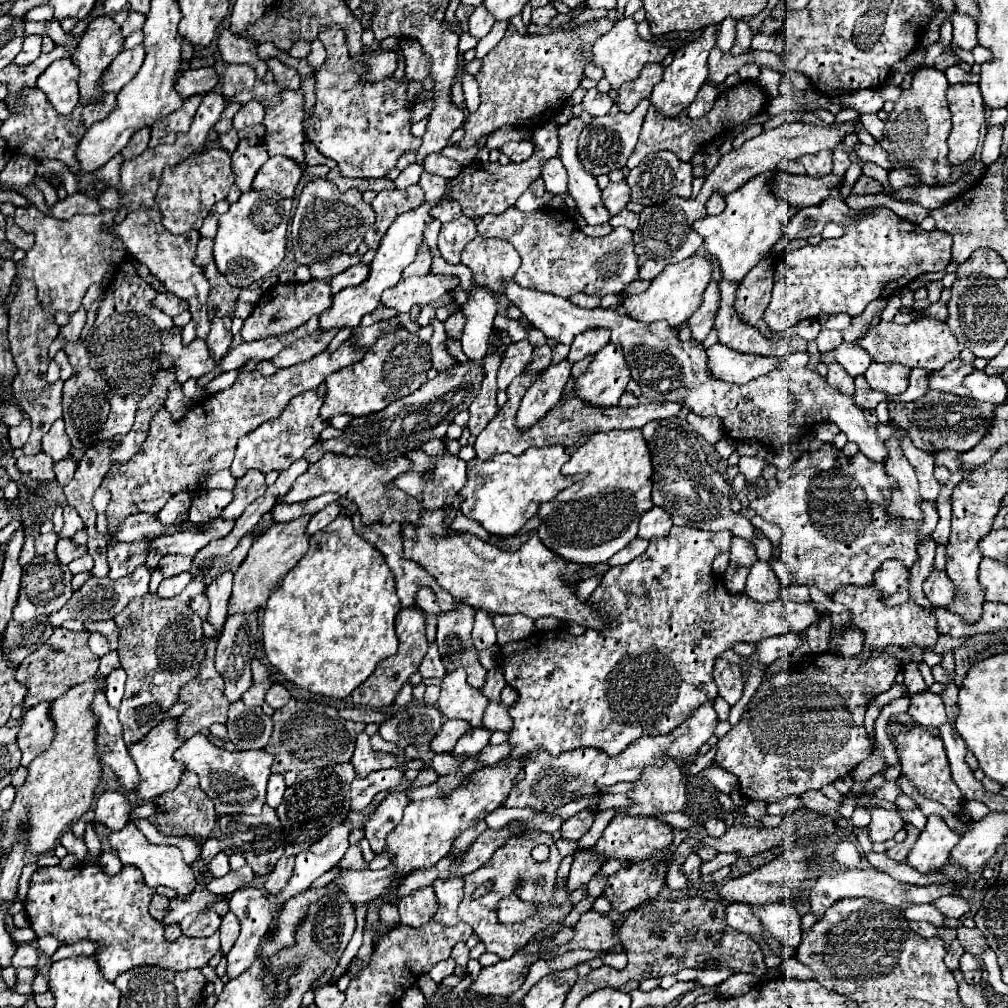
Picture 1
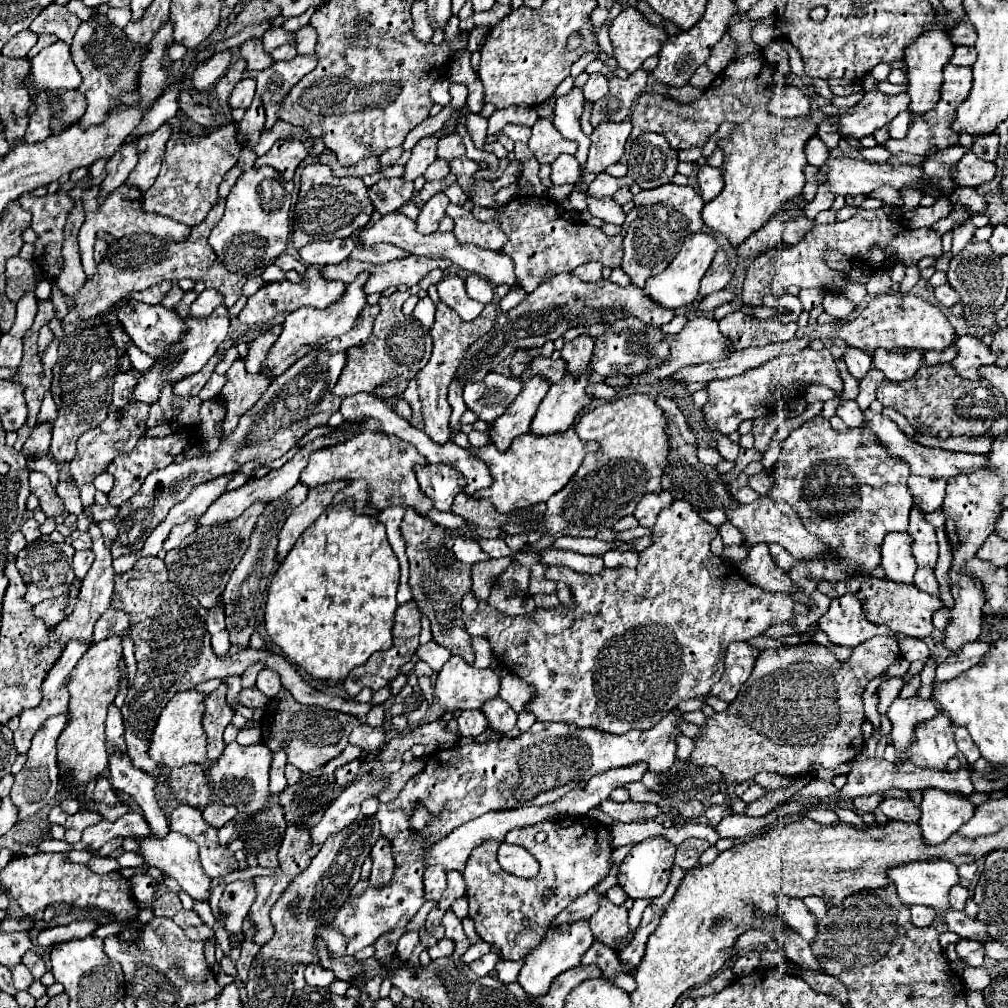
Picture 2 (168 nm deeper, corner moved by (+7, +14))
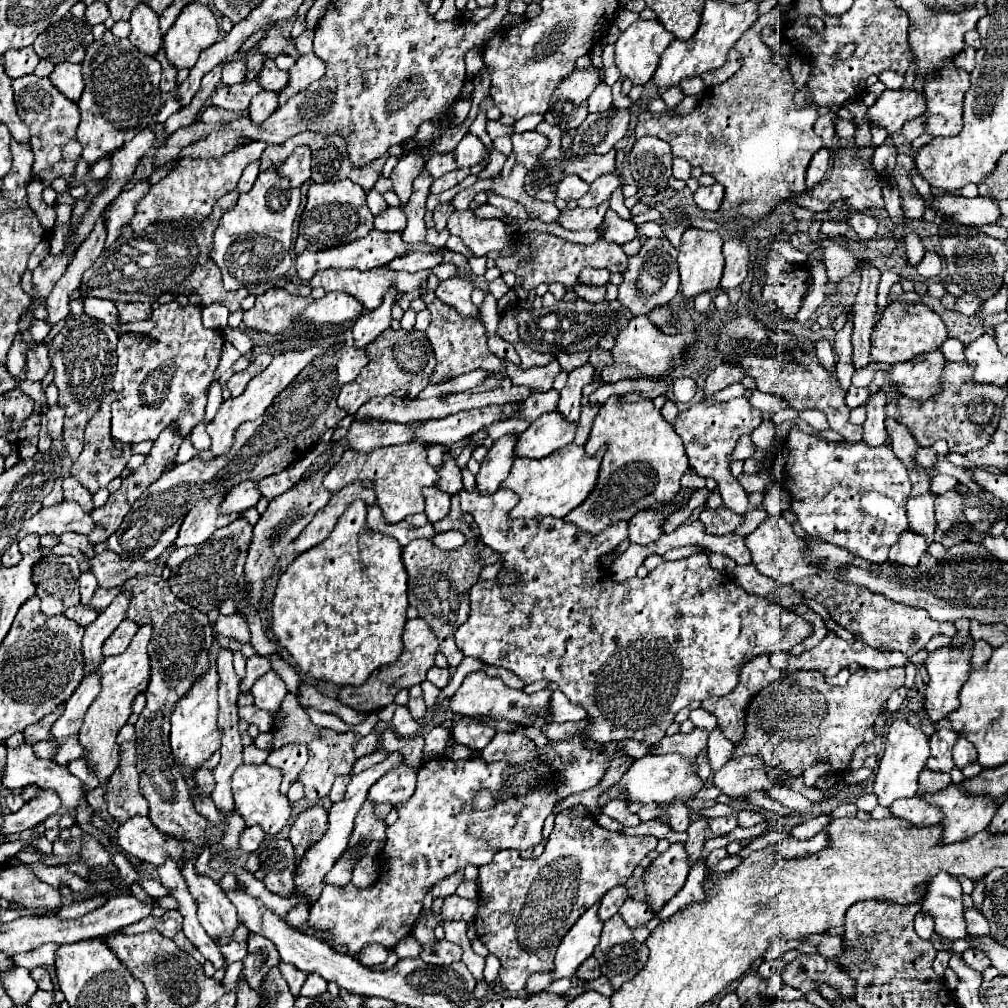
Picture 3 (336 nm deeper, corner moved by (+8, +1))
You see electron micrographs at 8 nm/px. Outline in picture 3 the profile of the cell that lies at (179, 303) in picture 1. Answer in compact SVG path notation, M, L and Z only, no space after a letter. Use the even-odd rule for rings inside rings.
M116 303L118 307L118 317L124 323L136 323L150 319L152 315L152 305L150 303Z

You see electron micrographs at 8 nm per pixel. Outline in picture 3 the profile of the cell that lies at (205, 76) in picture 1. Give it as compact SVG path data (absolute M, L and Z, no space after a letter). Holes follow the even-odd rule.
M230 61L222 69L222 85L242 83L244 75L246 75L246 63L244 61Z

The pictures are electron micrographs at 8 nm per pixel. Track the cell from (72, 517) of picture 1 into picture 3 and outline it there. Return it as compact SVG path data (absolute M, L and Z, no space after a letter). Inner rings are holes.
M66 477L62 489L64 489L64 501L76 501L86 513L90 513L90 511L94 509L94 505L92 505L92 495L88 495L88 493L80 487L80 483L76 483L76 479Z

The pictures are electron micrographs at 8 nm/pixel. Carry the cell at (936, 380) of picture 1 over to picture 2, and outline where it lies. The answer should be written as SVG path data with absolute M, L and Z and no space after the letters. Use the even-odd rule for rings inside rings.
M961 336L957 338L957 356L953 360L955 370L965 378L965 380L977 380L981 378L981 374L977 374L977 370L981 366L989 366L997 362L997 354L993 354L993 350L975 336Z

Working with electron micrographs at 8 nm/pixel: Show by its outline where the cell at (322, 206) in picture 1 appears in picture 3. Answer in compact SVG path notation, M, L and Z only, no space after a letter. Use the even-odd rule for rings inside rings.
M350 179L336 183L312 183L308 189L304 213L300 217L300 229L294 249L296 253L302 253L346 245L366 237L370 229L372 229L372 213L366 207L366 191L360 185L352 183Z

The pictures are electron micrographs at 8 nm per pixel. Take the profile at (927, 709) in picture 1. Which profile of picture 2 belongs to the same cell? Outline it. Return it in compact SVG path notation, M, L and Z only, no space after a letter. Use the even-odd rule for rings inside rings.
M897 698L889 710L887 718L891 720L891 738L893 738L893 748L899 754L899 760L907 760L909 746L913 744L913 730L919 722L931 720L937 716L937 704L935 700L919 700L919 698Z

